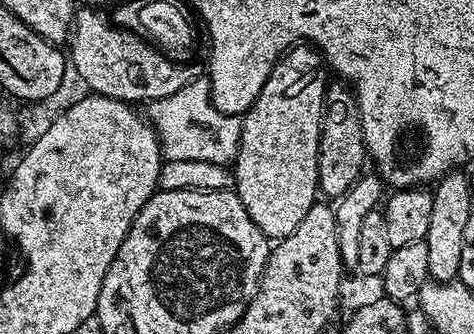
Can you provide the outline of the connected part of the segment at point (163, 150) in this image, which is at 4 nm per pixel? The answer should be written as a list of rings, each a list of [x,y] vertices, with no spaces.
[[[194,76],[174,96],[162,96],[147,103],[146,117],[156,130],[160,153],[167,161],[202,160],[206,164],[228,166],[235,163],[240,150],[242,118],[238,114],[223,114],[214,108],[212,89],[207,77]]]

